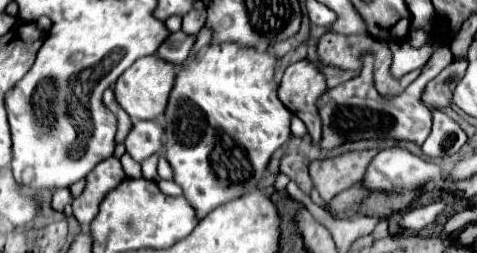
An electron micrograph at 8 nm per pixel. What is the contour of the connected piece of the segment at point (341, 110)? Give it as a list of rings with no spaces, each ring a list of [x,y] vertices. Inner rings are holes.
[[[443,46],[439,48],[427,64],[423,67],[421,75],[397,97],[381,97],[375,91],[373,85],[373,73],[369,67],[361,69],[361,73],[333,89],[327,89],[319,101],[319,113],[323,119],[323,141],[321,145],[325,149],[337,147],[345,141],[355,141],[355,139],[405,139],[405,141],[415,141],[423,143],[431,131],[431,111],[427,105],[421,101],[421,93],[425,85],[434,79],[452,60],[453,55],[450,48]]]

